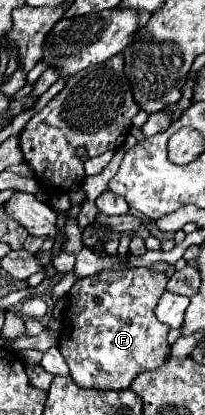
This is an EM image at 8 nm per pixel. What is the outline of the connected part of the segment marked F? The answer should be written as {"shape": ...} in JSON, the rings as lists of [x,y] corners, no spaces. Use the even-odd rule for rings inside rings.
{"shape":[[[154,268],[102,270],[96,276],[76,280],[68,292],[70,306],[62,320],[58,348],[78,386],[126,390],[140,372],[154,370],[166,362],[170,356],[170,344],[166,342],[170,328],[154,314],[166,282],[168,278]]]}

